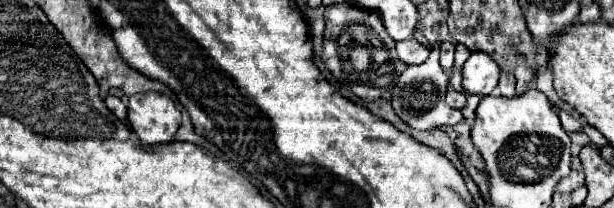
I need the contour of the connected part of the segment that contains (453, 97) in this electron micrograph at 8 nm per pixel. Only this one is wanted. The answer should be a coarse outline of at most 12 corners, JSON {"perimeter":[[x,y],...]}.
{"perimeter":[[448,90],[446,104],[462,110],[466,94]]}

